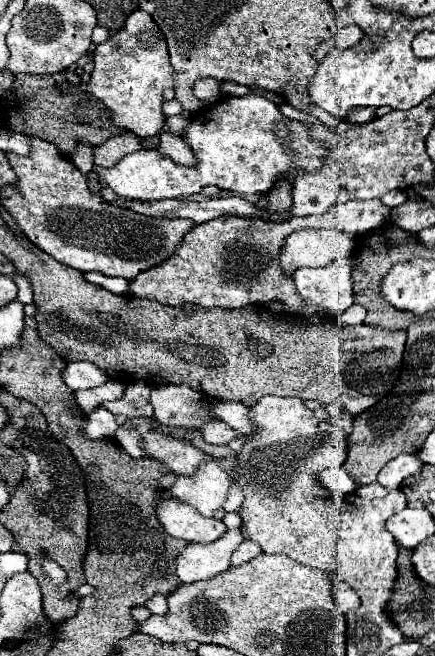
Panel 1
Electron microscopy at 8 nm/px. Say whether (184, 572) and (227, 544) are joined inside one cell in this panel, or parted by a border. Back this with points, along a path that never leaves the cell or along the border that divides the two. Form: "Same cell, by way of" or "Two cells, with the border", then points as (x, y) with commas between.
Same cell, by way of (207, 564)

